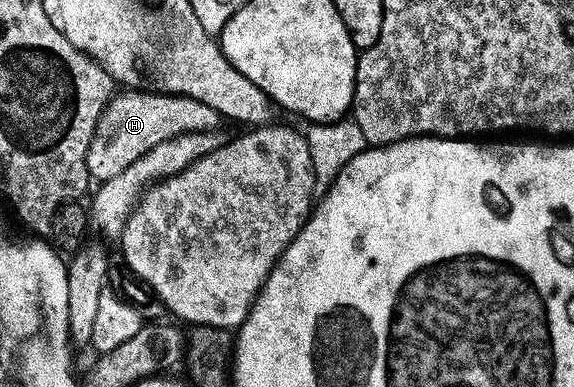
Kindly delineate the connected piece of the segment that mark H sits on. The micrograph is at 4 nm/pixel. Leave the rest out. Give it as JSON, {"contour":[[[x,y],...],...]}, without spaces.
{"contour":[[[129,88],[114,93],[99,119],[98,130],[86,155],[86,168],[96,183],[115,178],[160,142],[182,133],[211,132],[221,124],[219,112],[213,110],[213,106],[205,106],[205,102],[164,92],[153,95],[133,91]]]}

